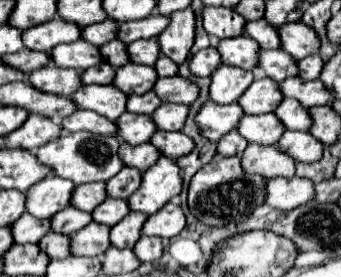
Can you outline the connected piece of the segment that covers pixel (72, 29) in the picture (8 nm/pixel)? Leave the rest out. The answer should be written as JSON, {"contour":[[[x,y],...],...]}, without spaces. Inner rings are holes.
{"contour":[[[62,18],[48,20],[40,26],[28,28],[24,32],[24,46],[48,46],[48,48],[34,48],[42,52],[50,52],[56,44],[62,42],[76,42],[82,38],[82,28],[78,24],[72,24]]]}

